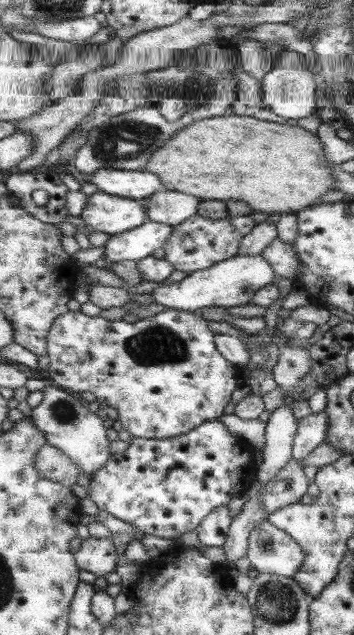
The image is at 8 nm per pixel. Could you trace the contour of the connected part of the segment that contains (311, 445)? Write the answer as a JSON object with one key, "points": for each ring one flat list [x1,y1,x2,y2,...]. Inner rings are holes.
{"points":[[325,409,319,413,311,413,299,419,299,429,295,438,293,457,298,461,304,461,322,446,329,432,329,418]]}

